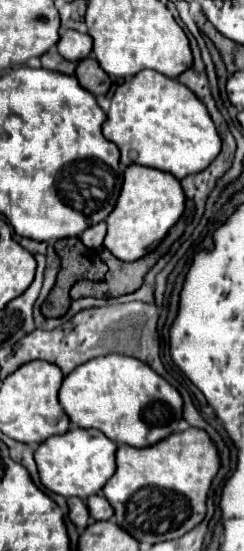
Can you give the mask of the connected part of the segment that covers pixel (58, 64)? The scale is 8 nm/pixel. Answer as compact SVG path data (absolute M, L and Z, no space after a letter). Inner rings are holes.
M50 48L42 58L42 66L48 68L48 70L54 70L54 72L62 72L62 74L68 74L72 76L74 74L74 68L76 68L76 62L70 62L70 60L64 60L56 48Z

